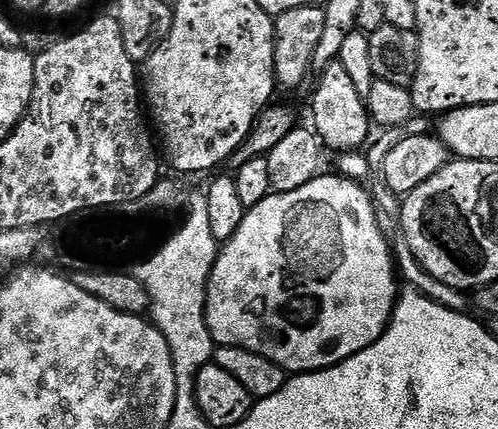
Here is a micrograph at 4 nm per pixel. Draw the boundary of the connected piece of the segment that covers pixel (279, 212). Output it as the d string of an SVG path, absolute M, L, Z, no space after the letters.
M320 174L297 190L266 196L261 202L257 202L257 206L247 209L241 226L237 226L237 234L233 234L233 238L229 238L218 249L211 271L211 281L207 283L207 325L216 345L261 354L281 366L288 374L320 372L322 368L331 368L343 360L348 360L353 354L365 350L373 342L377 342L377 338L381 338L391 321L395 302L401 291L401 284L398 283L400 284L400 281L397 279L393 248L375 216L375 205L370 191L362 183L346 180L338 174Z

